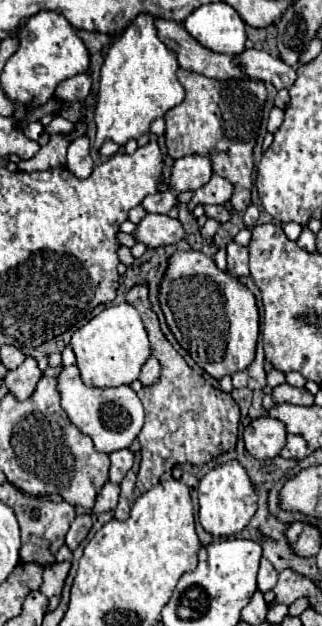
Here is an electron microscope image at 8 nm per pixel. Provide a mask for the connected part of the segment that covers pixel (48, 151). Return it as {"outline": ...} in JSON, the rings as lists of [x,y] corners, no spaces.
{"outline":[[[62,132],[52,134],[48,144],[42,146],[38,150],[38,154],[26,162],[18,162],[18,170],[24,172],[36,172],[36,170],[48,170],[48,168],[56,168],[56,166],[64,166],[66,164],[66,148],[68,148],[68,140]]]}

